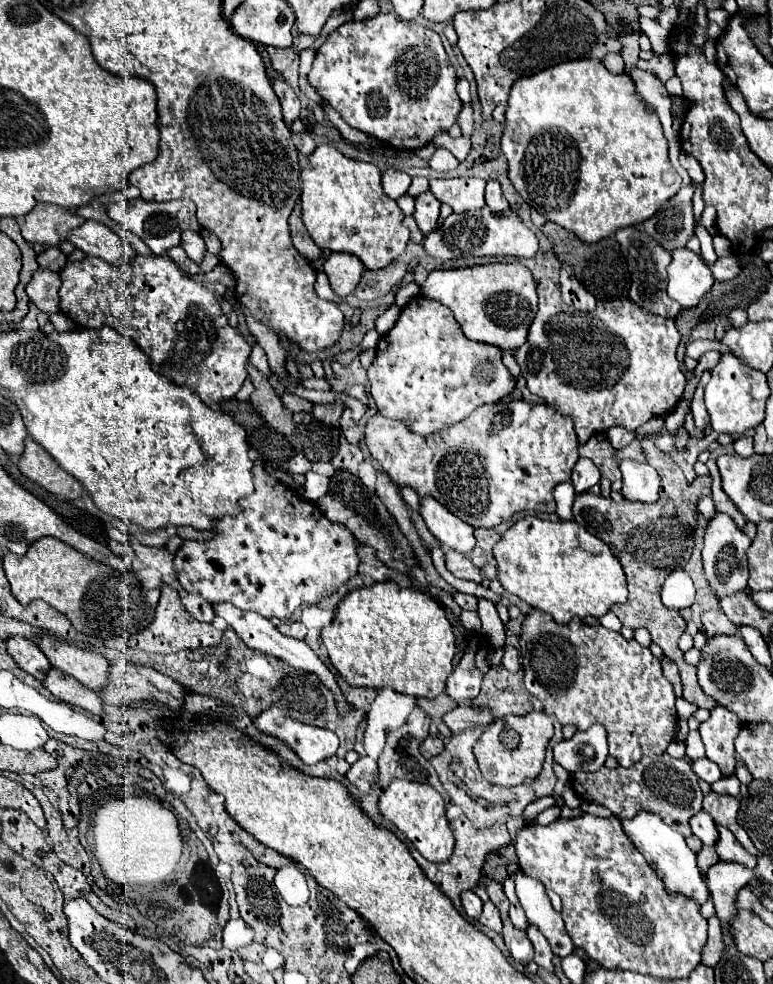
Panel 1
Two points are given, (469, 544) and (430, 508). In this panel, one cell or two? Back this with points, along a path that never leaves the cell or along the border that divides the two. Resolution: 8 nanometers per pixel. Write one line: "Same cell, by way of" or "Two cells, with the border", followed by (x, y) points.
Same cell, by way of (462, 536), (432, 521)

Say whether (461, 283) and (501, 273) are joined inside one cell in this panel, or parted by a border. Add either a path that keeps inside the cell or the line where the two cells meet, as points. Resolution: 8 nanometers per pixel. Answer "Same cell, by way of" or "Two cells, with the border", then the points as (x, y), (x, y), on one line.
Same cell, by way of (481, 284)

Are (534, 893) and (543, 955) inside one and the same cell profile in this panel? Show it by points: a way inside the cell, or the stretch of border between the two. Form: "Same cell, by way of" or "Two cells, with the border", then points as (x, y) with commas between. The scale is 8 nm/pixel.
Two cells, with the border (528, 922), (535, 923), (539, 927), (543, 936), (547, 939), (554, 956)

